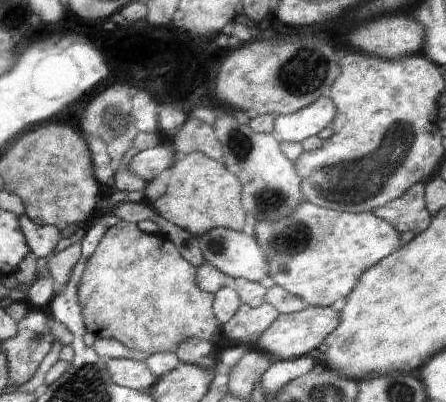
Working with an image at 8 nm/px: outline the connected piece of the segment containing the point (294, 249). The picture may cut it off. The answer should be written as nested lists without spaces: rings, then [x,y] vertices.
[[[305,199],[292,213],[292,217],[284,217],[280,221],[256,221],[254,237],[269,260],[269,275],[275,285],[300,297],[307,306],[312,307],[330,307],[334,301],[344,299],[365,271],[400,247],[400,233],[396,226],[390,225],[389,221],[384,221],[377,214],[355,214],[321,208]]]

